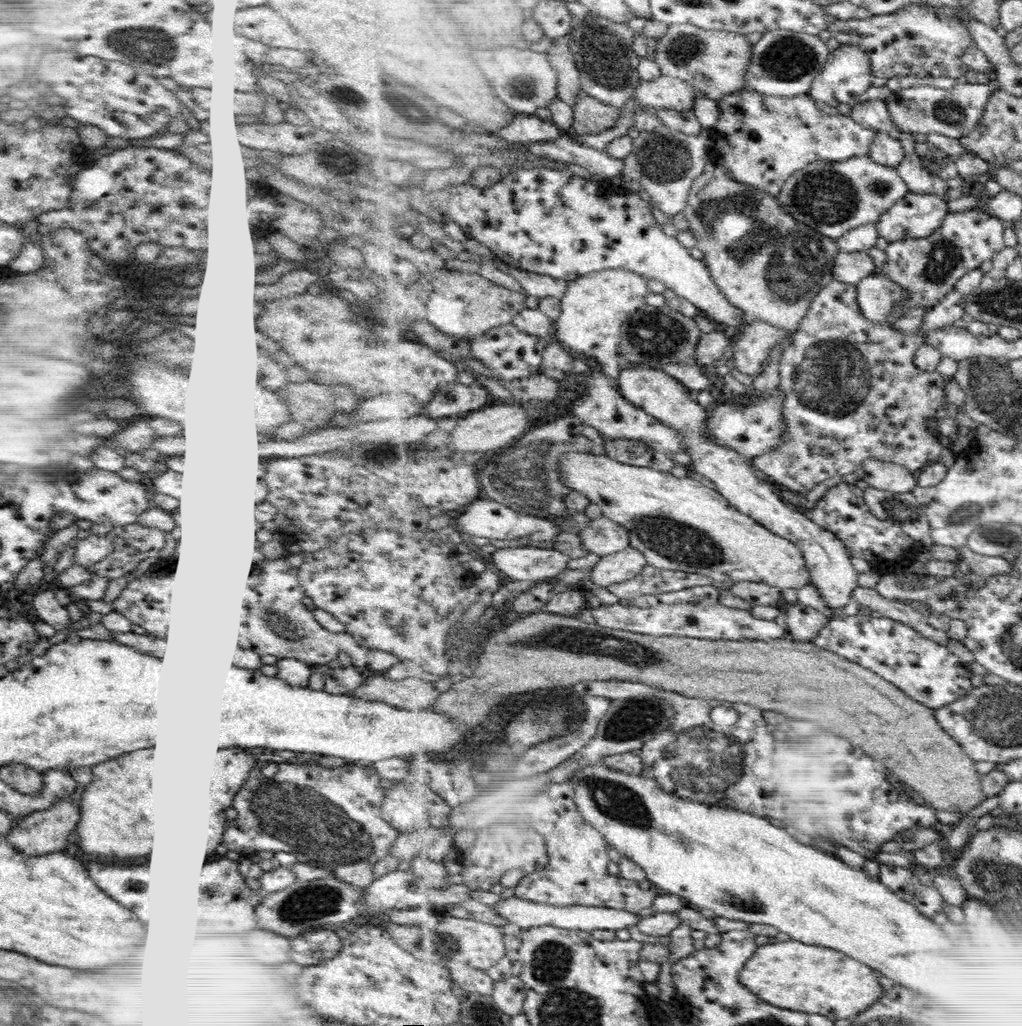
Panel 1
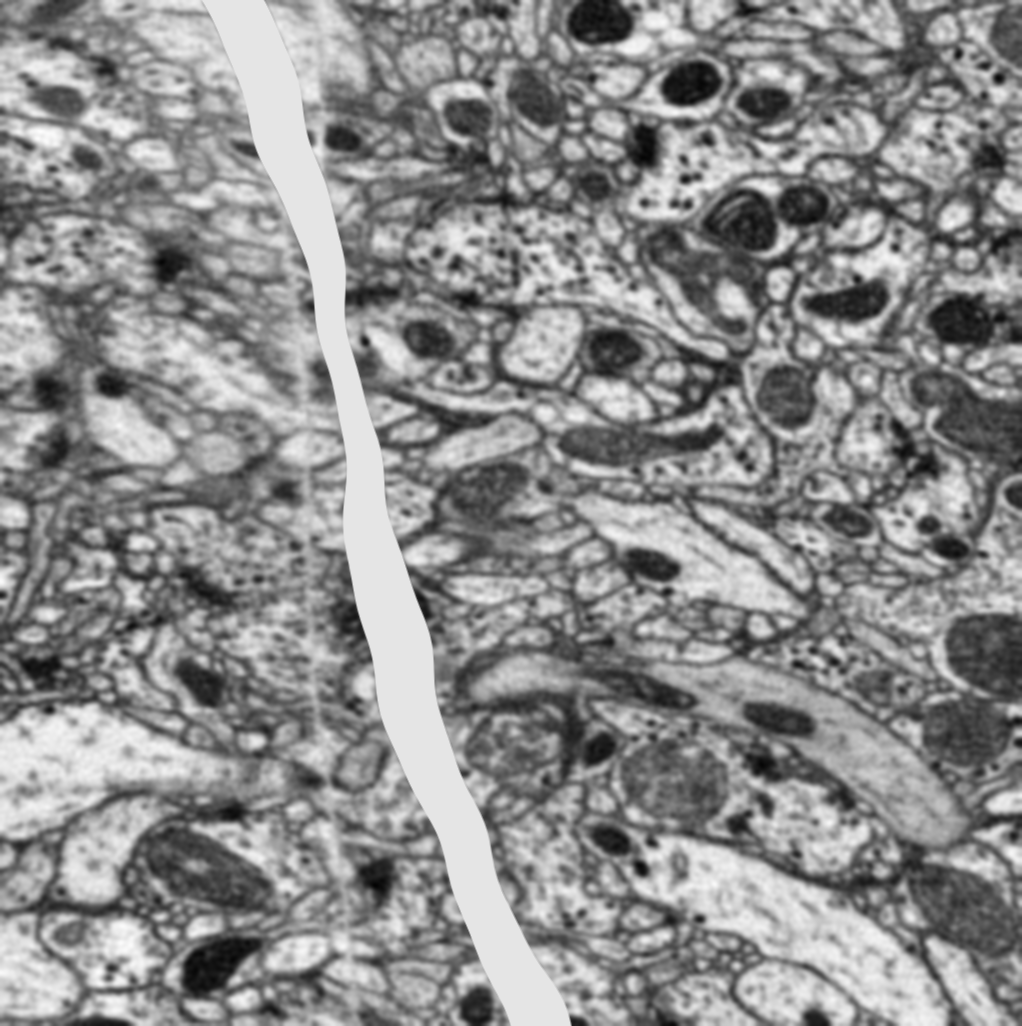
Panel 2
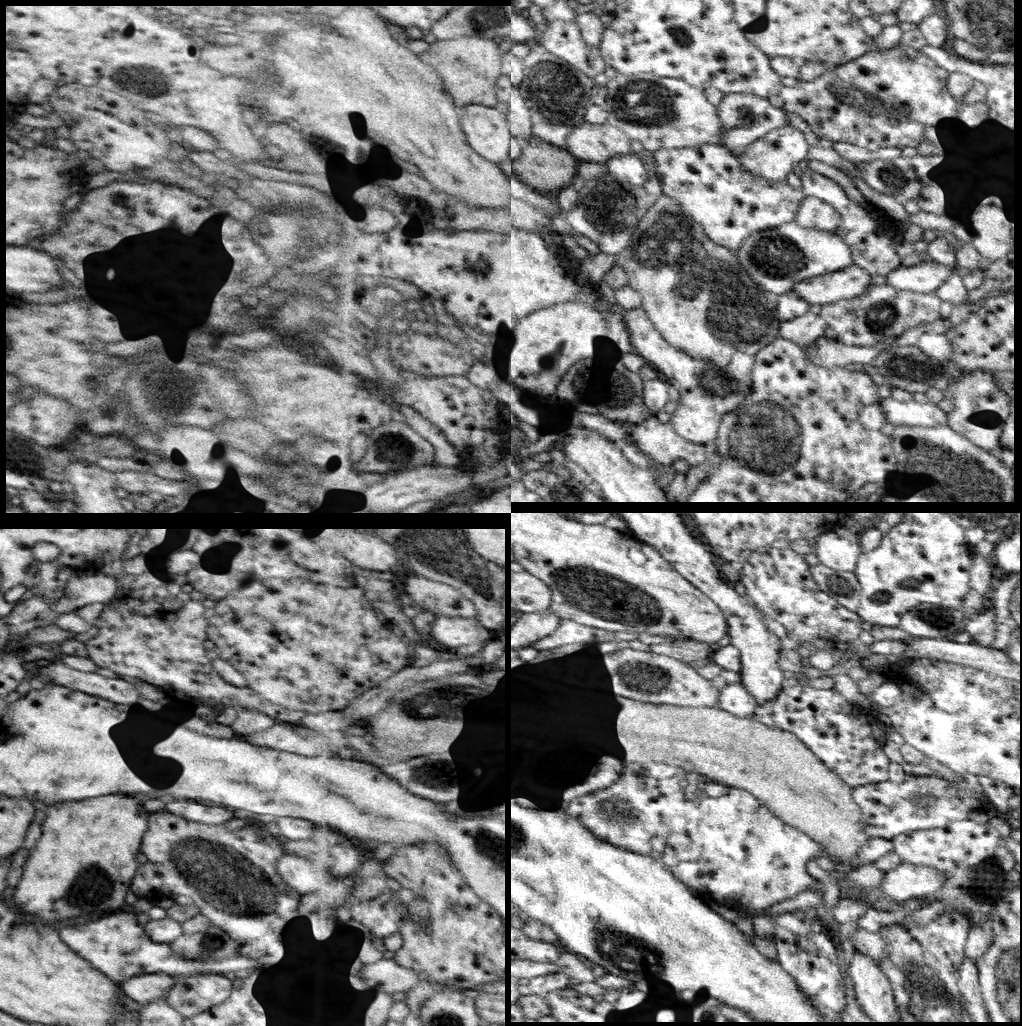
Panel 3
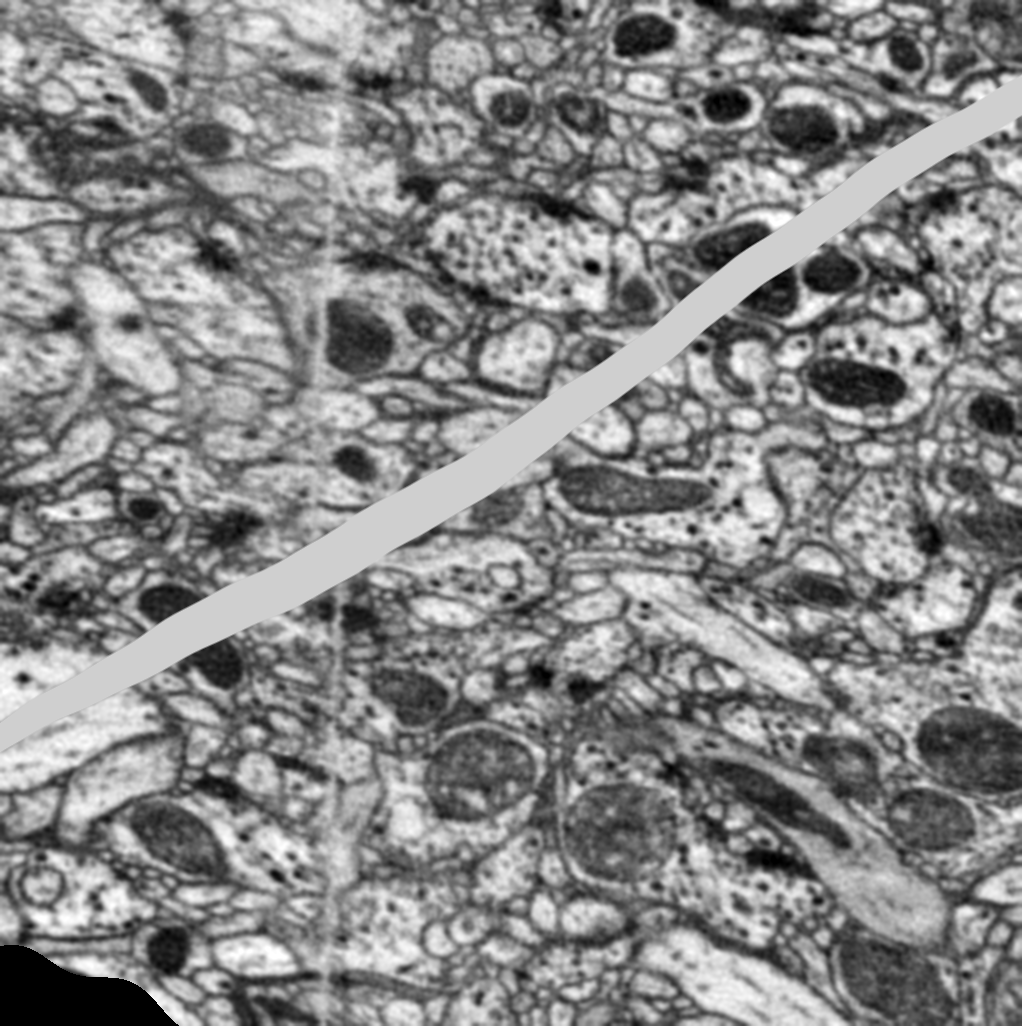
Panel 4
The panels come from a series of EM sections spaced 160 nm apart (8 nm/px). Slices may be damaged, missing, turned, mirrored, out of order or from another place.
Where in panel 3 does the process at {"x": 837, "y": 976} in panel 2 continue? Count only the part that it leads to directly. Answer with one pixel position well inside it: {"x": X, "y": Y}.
{"x": 626, "y": 911}

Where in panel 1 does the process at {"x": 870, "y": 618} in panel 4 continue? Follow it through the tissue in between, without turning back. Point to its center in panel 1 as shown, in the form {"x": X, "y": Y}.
{"x": 985, "y": 566}

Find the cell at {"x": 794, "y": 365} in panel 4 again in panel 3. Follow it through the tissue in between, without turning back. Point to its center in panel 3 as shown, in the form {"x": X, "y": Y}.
{"x": 806, "y": 331}

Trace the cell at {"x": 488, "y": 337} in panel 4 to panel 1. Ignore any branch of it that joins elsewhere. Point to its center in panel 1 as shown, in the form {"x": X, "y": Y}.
{"x": 596, "y": 307}

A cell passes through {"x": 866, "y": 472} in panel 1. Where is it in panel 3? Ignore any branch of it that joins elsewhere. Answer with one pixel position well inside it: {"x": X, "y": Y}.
{"x": 840, "y": 550}

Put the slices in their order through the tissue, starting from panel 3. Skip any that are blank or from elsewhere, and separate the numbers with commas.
3, 1, 2, 4

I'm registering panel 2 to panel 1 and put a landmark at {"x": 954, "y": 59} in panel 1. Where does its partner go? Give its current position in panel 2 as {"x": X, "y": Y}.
{"x": 875, "y": 73}

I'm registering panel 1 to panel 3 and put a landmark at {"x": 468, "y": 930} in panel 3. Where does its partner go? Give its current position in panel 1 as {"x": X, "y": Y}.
{"x": 565, "y": 863}

